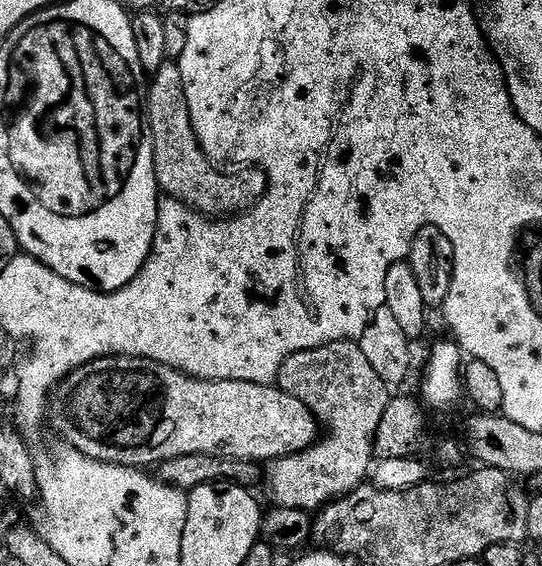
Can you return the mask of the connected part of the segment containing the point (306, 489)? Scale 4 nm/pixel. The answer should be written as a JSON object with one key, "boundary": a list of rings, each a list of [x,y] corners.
{"boundary":[[[335,341],[329,345],[323,345],[317,349],[306,349],[290,355],[286,363],[282,363],[278,378],[279,388],[284,392],[302,397],[305,405],[310,407],[317,422],[324,425],[332,434],[321,440],[315,446],[316,465],[292,465],[296,464],[291,457],[281,457],[280,460],[271,462],[266,469],[266,485],[268,481],[268,497],[271,504],[278,508],[294,508],[307,511],[319,511],[332,501],[352,493],[365,484],[367,475],[374,465],[374,442],[378,423],[382,423],[382,415],[386,415],[386,407],[390,400],[389,386],[370,367],[366,355],[362,355],[359,344],[356,341]]]}

